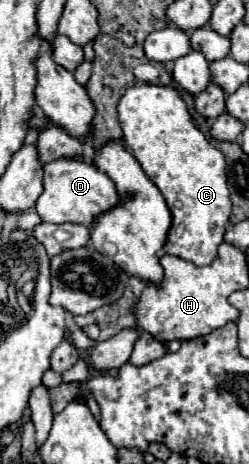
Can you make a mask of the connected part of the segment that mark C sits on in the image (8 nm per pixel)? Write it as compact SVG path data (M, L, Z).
M136 84L128 88L120 98L118 118L126 148L170 206L172 230L164 250L196 266L212 264L232 214L224 152L214 148L194 126L186 102L172 86Z

